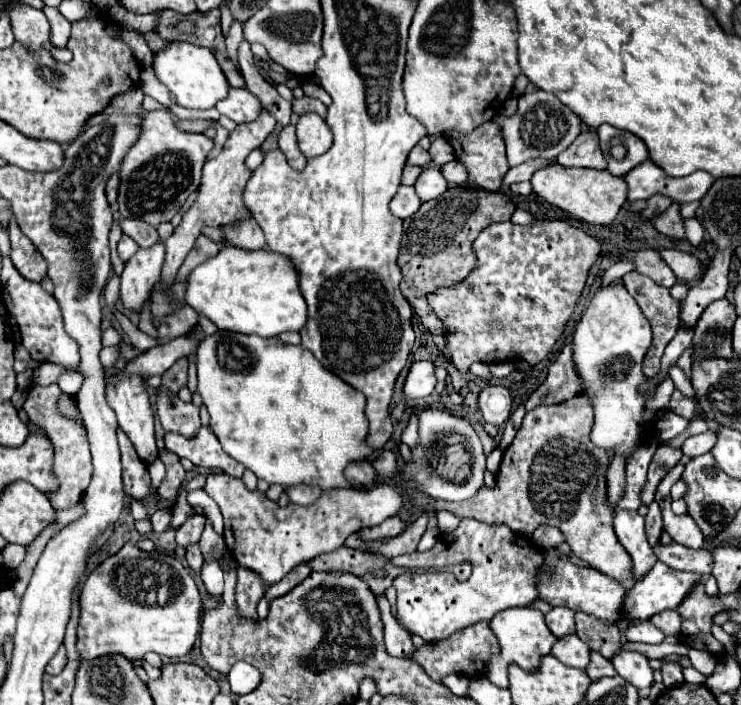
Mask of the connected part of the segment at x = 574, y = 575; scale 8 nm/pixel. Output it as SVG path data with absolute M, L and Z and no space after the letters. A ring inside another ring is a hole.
M547 550L547 560L545 560L545 572L539 576L539 594L541 600L549 602L551 606L567 606L575 612L585 612L593 614L601 620L607 622L621 622L623 620L623 598L625 598L625 588L621 582L613 582L611 578L605 578L599 570L593 568L579 568L569 562L567 556L561 556L557 550Z

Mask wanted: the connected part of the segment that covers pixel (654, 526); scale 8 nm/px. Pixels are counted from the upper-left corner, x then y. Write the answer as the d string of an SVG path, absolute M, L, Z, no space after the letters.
M655 500L649 504L649 514L645 516L645 532L651 546L659 544L663 532L663 520L661 520L661 508Z

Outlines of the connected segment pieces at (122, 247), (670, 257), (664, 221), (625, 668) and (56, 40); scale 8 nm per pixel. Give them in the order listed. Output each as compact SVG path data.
M123 234L121 240L119 240L117 250L119 250L119 258L121 258L123 262L127 262L127 260L129 260L137 250L139 250L139 246L137 246L137 242L135 242L133 238L129 238L127 234Z
M661 250L661 256L671 266L679 282L691 282L703 272L701 262L693 254L679 252L679 250Z
M671 204L661 216L653 218L651 222L653 222L653 226L655 226L661 234L665 234L665 236L669 236L669 238L675 238L675 240L683 240L683 238L685 238L683 218L681 218L681 214L679 214L679 206L675 206L675 204Z
M623 650L611 662L617 674L623 676L627 682L631 682L635 688L649 688L653 684L653 670L643 654Z
M43 8L49 24L51 24L51 44L57 48L65 48L69 34L71 34L71 22L67 18L61 16L61 12L57 8Z

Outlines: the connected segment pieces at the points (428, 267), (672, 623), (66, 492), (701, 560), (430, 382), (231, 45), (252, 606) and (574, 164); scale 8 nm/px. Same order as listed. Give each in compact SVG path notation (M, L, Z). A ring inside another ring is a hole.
M455 186L441 194L441 198L423 202L417 214L403 220L403 242L397 260L403 274L401 292L431 334L447 334L451 330L447 330L437 318L427 302L427 294L435 292L437 288L451 288L463 282L477 262L473 254L473 242L479 232L493 222L511 220L513 212L515 204L503 192Z
M663 610L651 618L651 622L665 634L665 636L679 636L681 632L681 616L677 610Z
M51 384L51 386L31 386L29 388L29 396L25 400L25 406L23 410L27 412L29 420L35 422L37 426L43 426L47 430L47 434L51 436L51 442L55 446L55 462L53 462L53 468L55 468L55 474L61 482L59 490L55 494L49 496L51 504L55 510L59 508L67 508L75 502L81 500L83 492L87 490L89 486L89 480L91 480L91 472L93 472L93 466L91 466L91 454L89 454L89 442L87 442L87 436L85 436L85 428L81 422L73 422L73 420L67 420L63 418L55 404L57 404L57 398L59 398L61 390L57 384Z
M671 542L669 546L661 546L661 544L655 546L655 554L663 564L671 566L673 570L697 572L709 576L713 568L713 556L709 550L693 550L677 542Z
M421 360L421 362L413 362L411 364L411 370L409 370L409 376L405 380L405 398L425 398L433 392L437 384L437 378L435 378L435 364L431 360Z
M233 22L231 32L229 32L229 36L225 38L225 42L227 42L229 58L231 58L235 64L237 64L237 48L239 48L241 40L243 40L243 28L241 28L241 24L239 24L239 22Z
M239 568L237 570L237 588L235 588L235 604L241 612L241 618L259 620L257 618L257 604L265 594L265 582L251 570Z
M595 130L583 132L575 138L575 142L561 152L557 162L565 168L593 168L593 170L603 170L605 158L599 148L599 138Z

